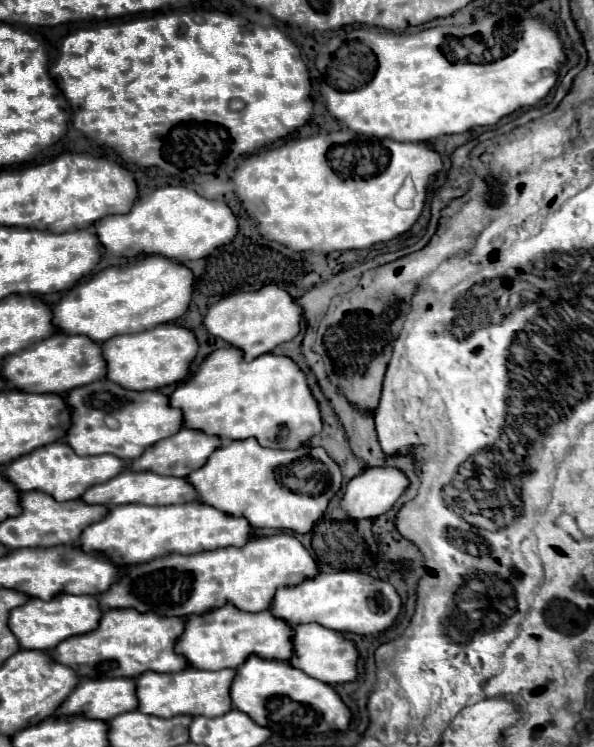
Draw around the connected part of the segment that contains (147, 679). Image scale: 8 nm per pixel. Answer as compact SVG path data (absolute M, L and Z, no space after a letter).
M188 667L180 673L142 673L136 679L138 683L138 699L140 711L150 713L156 717L176 717L176 715L204 715L204 717L218 717L232 709L230 701L230 685L234 681L236 669L220 669L220 671L202 671Z

